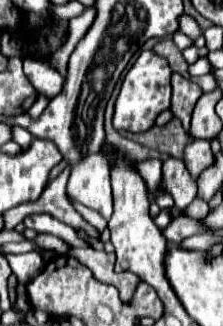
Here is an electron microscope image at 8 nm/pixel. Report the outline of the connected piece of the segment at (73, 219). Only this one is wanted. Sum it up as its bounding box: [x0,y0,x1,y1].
[35,166,99,239]

